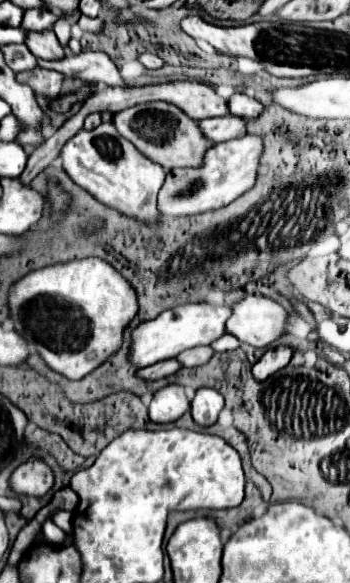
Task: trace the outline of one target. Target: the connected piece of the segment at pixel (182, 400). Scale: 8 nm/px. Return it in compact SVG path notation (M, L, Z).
M167 385L153 395L149 405L149 419L155 423L173 423L185 411L189 411L189 401L181 385Z

